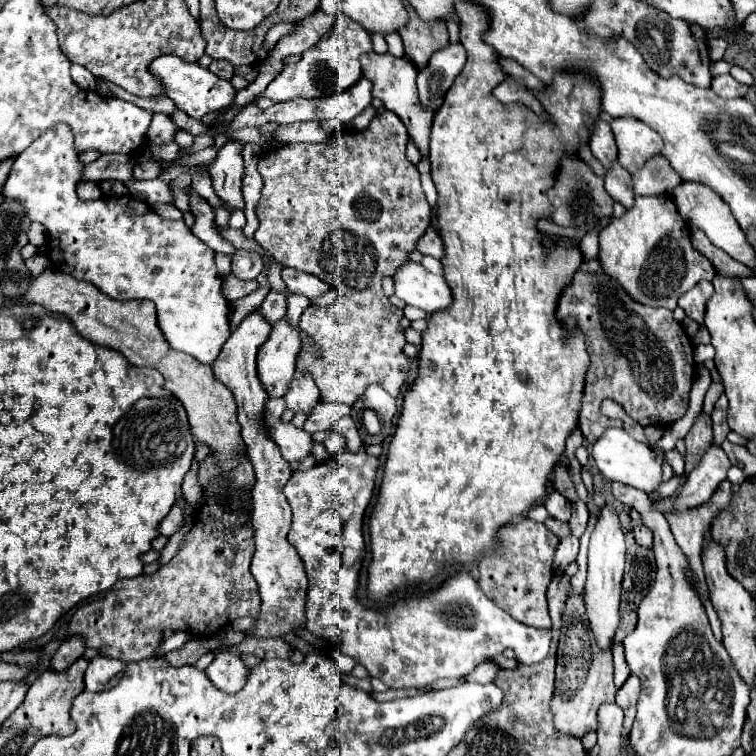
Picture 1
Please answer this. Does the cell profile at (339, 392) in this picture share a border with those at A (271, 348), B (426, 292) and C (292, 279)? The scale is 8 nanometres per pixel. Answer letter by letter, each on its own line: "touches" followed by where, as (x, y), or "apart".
A: touches (296, 359)
B: touches (400, 266)
C: touches (309, 273)

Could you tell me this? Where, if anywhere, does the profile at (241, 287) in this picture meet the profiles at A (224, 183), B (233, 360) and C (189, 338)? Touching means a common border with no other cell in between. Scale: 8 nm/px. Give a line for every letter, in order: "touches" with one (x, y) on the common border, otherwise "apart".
A: apart
B: apart
C: touches (223, 293)

